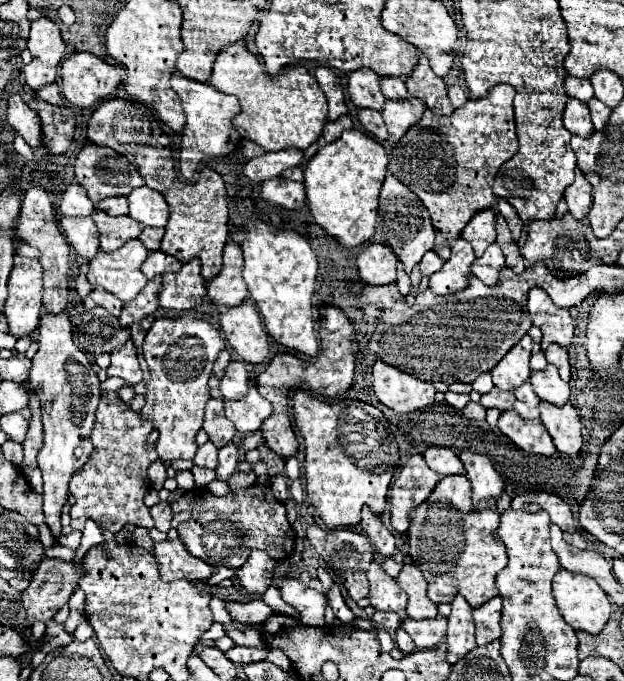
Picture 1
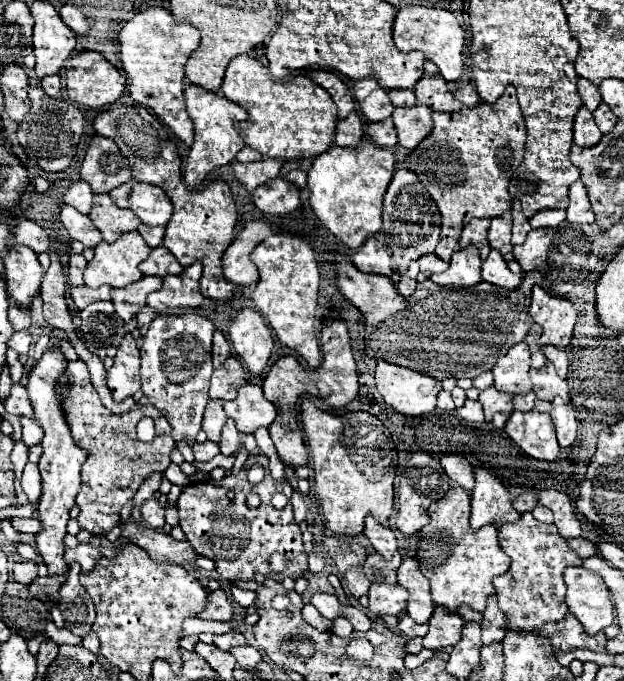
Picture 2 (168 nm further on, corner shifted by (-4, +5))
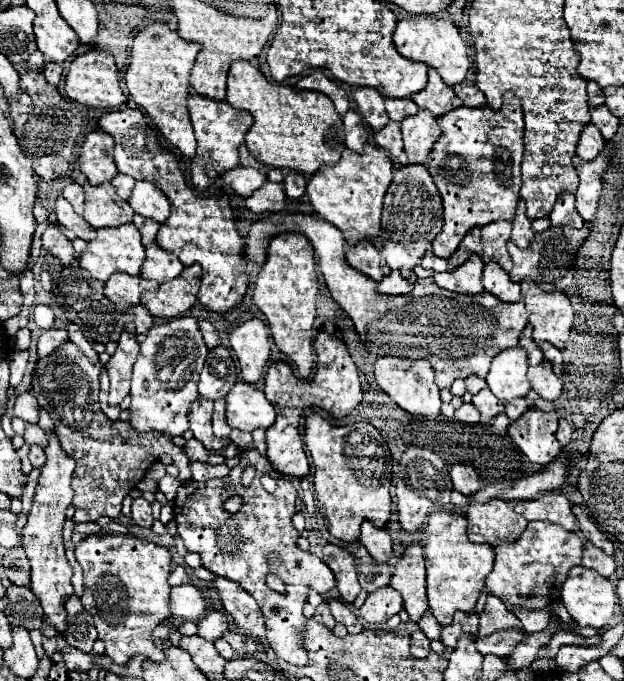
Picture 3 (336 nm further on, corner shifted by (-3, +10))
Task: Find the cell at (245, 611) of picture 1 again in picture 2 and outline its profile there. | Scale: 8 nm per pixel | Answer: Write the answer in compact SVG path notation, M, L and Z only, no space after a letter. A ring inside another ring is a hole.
M221 589L211 591L209 595L209 603L207 603L207 611L199 613L199 619L213 619L213 621L229 621L233 617L233 607L231 601L225 597L225 593Z

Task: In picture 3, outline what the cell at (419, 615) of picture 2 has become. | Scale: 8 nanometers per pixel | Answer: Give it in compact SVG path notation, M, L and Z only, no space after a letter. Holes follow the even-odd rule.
M404 554L392 574L392 588L396 588L404 598L404 610L410 620L418 622L428 610L426 602L426 570L422 556Z

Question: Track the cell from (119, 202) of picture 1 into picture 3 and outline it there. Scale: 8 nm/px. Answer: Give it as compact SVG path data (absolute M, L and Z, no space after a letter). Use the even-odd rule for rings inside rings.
M118 174L114 180L112 180L112 186L116 188L116 194L122 198L122 200L128 200L130 194L132 194L132 188L134 188L134 178L132 176L124 176L124 174Z

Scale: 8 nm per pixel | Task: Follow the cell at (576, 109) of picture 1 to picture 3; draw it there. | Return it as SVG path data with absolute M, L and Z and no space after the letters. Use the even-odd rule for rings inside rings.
M590 122L584 126L582 134L580 134L580 140L578 140L578 148L576 148L576 154L580 158L596 158L596 154L604 148L604 138L602 134L598 134L598 128Z

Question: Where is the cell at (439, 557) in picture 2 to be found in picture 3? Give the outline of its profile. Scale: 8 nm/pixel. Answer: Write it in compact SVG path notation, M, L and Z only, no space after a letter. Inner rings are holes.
M442 508L428 516L422 532L422 548L426 558L426 580L428 580L428 606L438 624L446 626L452 622L456 610L474 612L476 602L484 590L484 580L494 566L494 546L474 544L466 536L466 516L456 508Z

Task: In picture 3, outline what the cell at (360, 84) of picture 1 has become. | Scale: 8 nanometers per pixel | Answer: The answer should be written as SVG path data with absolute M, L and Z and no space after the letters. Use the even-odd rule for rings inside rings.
M360 86L354 92L354 102L356 102L360 114L370 124L372 130L380 130L388 122L388 114L386 114L386 108L384 108L384 100L386 98L382 94L378 94L378 90L374 90L374 88Z

